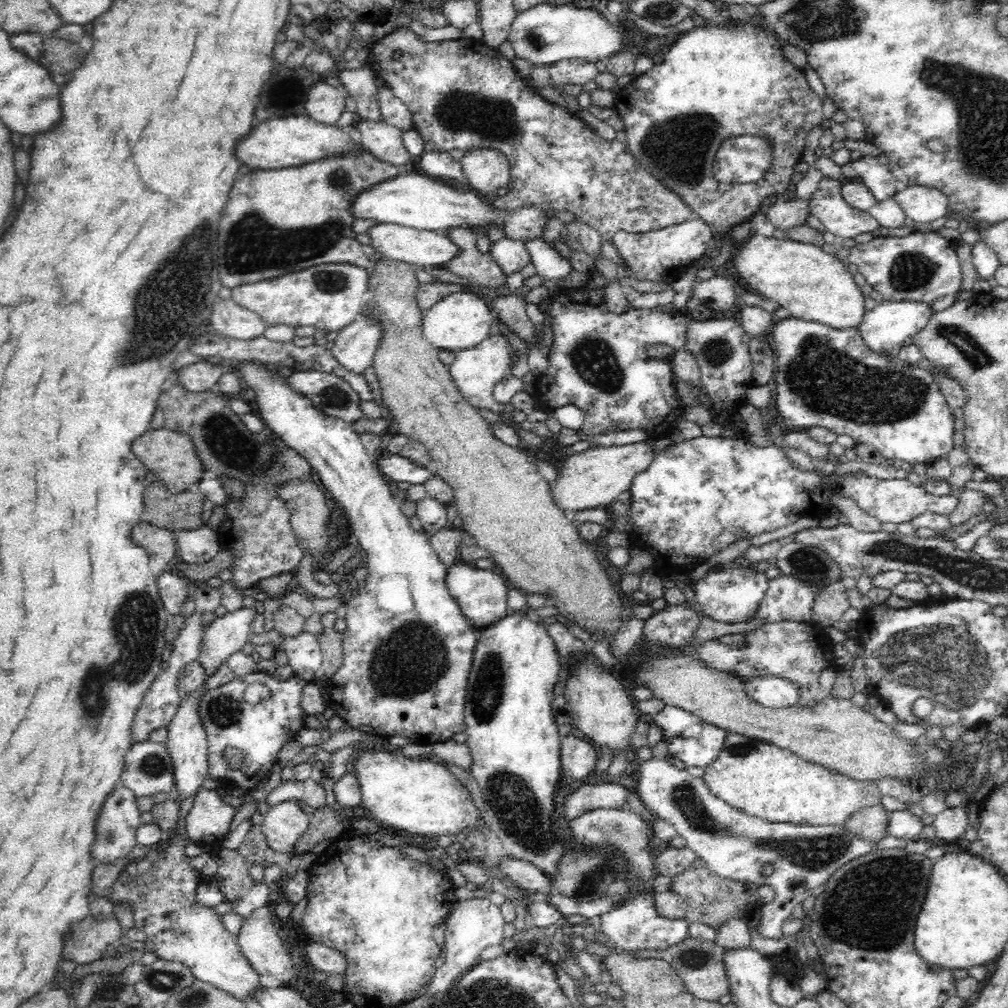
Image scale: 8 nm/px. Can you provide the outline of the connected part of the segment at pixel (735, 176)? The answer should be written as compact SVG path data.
M742 135L723 140L717 150L713 177L720 183L750 184L768 172L773 152L765 138Z

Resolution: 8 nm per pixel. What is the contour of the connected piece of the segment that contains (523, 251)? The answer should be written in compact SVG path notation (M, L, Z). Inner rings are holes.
M506 236L493 242L489 253L492 255L492 260L496 261L506 274L520 272L524 266L533 262L526 243L510 240Z

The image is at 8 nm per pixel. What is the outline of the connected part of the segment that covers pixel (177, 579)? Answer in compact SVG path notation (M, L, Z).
M166 569L158 576L157 587L166 612L169 615L178 615L182 604L188 600L188 581Z

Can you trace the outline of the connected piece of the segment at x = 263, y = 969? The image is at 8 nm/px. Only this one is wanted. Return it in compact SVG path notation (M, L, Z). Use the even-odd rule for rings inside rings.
M266 907L254 910L250 916L246 916L241 921L240 932L236 937L241 954L249 960L252 968L259 974L272 974L282 981L282 986L288 986L290 980L296 976L294 964L292 963L291 954L286 951L274 922L271 920L272 914Z

